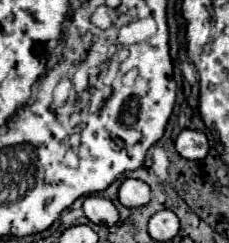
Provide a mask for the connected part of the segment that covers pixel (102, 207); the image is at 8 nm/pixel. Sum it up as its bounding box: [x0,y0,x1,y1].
[84,195,120,227]

